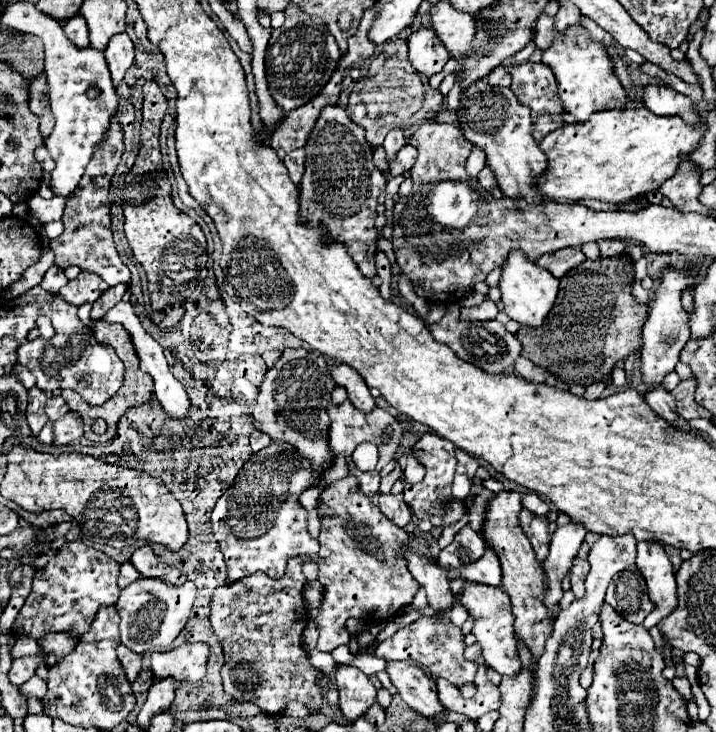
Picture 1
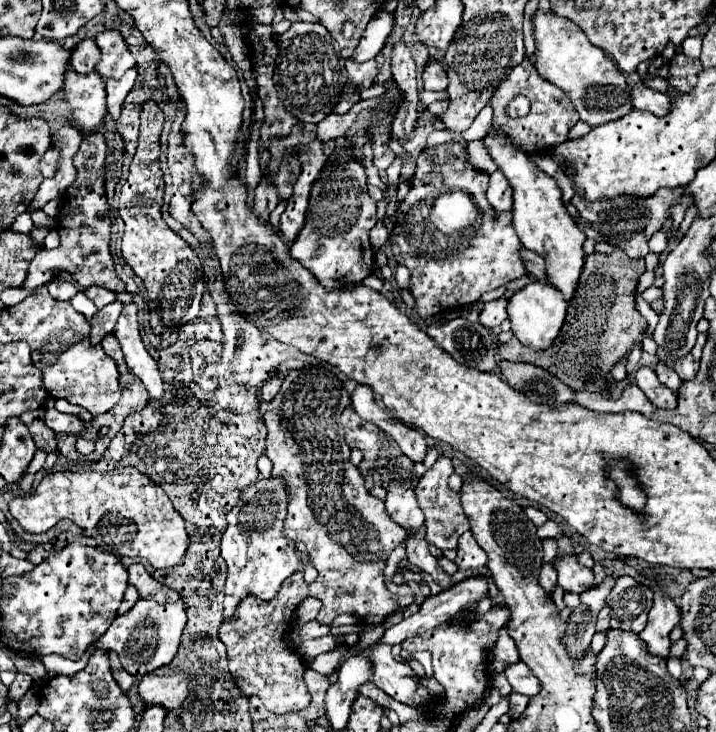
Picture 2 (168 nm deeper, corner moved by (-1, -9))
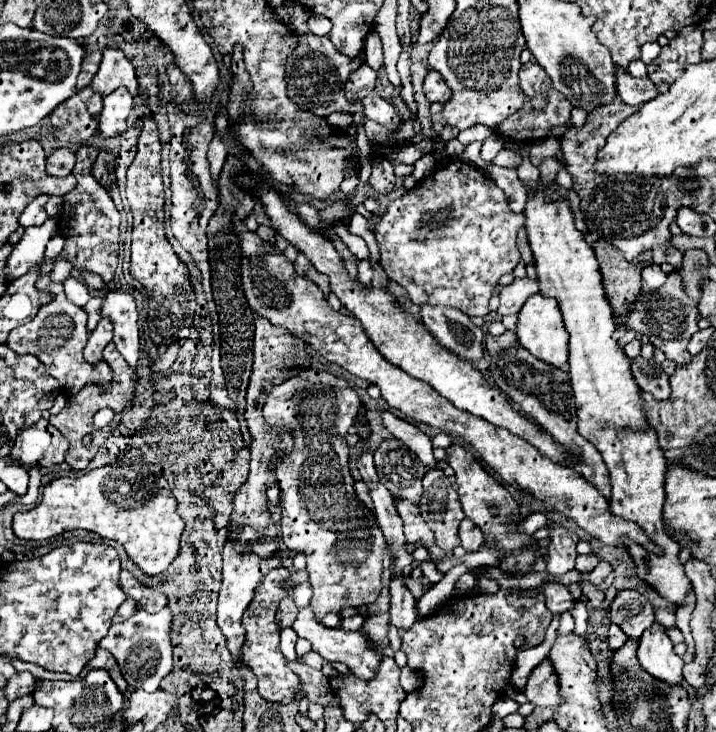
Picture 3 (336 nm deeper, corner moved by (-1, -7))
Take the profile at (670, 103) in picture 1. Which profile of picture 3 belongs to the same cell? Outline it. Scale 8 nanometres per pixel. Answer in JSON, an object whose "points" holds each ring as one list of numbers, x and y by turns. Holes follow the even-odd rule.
{"points":[[618,68,618,72,616,72,616,88,618,88,618,96,630,106,640,106,640,104,656,98,656,94,658,94,658,90,650,78,634,78,622,68]]}

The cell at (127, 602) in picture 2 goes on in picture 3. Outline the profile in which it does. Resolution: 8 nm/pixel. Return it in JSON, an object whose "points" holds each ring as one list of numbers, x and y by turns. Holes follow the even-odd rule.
{"points":[[124,600,122,606,118,608,118,612,114,614,114,622,122,622,122,620,128,620,132,614,136,612,136,606,134,606,134,600]]}

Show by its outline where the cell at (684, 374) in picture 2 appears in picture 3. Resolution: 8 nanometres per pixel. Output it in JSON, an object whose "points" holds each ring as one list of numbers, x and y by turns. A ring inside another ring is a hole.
{"points":[[670,272,668,280,658,290,654,290,648,296,648,300,646,300,646,292,640,292,636,296,634,308,622,320,622,326,636,332,638,336,644,336,644,338,648,336,650,342,666,354,666,358,670,358,678,366,682,366,682,364,688,364,688,360,692,358,690,352,686,350,686,344,700,330,698,328,698,316,700,316,700,312,698,312,694,300,690,300,690,296,686,296,686,290,682,288,682,278,678,276,678,272],[658,330,664,330,666,334,658,336]]}

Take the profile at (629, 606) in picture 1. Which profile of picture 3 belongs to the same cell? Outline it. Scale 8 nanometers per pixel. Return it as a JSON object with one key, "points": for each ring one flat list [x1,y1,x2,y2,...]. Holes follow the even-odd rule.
{"points":[[622,590,610,606,610,620,618,624,630,638,640,638,654,624,654,606,636,590]]}

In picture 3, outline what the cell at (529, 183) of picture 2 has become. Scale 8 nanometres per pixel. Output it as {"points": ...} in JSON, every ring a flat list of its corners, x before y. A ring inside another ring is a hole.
{"points":[[542,186,528,198,526,202,526,230,528,230,528,240,530,248,534,254,536,262,536,272,538,272,538,282,540,282,540,294,554,298,558,302,558,308,564,316,564,326,570,334,570,380,572,380,572,390,574,390,574,402,576,402,576,414,578,414,578,432,590,440,598,452,602,454,608,470,610,470,610,482,612,482,612,500,610,508,614,516,620,516,624,520,636,522,646,536,658,548,662,554,652,554,646,552,640,544,626,542,626,550,632,556,636,564,636,574,640,580,644,580,650,588,654,588,664,600,668,600,674,606,684,606,686,594,692,590,692,582,684,574,684,564,680,562,680,544,674,542,666,532,664,532,664,522,662,522,662,500,664,500,664,474,666,474,666,458,662,448,658,446,658,434,654,428,648,424,648,416,644,412,644,400,640,398,640,388,634,382,634,376,630,372,630,360,624,354,624,350,618,346,618,336,616,332,616,320,610,308,610,302,606,300,604,288,602,288,602,274,598,272,598,260,594,256,592,246,582,238,582,232,576,230,574,226,574,216,570,212,570,206,566,200,560,202,546,202,544,200,544,190]]}

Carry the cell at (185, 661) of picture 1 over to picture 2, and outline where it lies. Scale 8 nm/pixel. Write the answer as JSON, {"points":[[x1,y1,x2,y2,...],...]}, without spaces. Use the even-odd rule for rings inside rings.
{"points":[[176,672,172,676,146,674,138,684,138,692,148,706,162,704,166,710,172,710,186,700,188,684,190,680,182,672]]}

